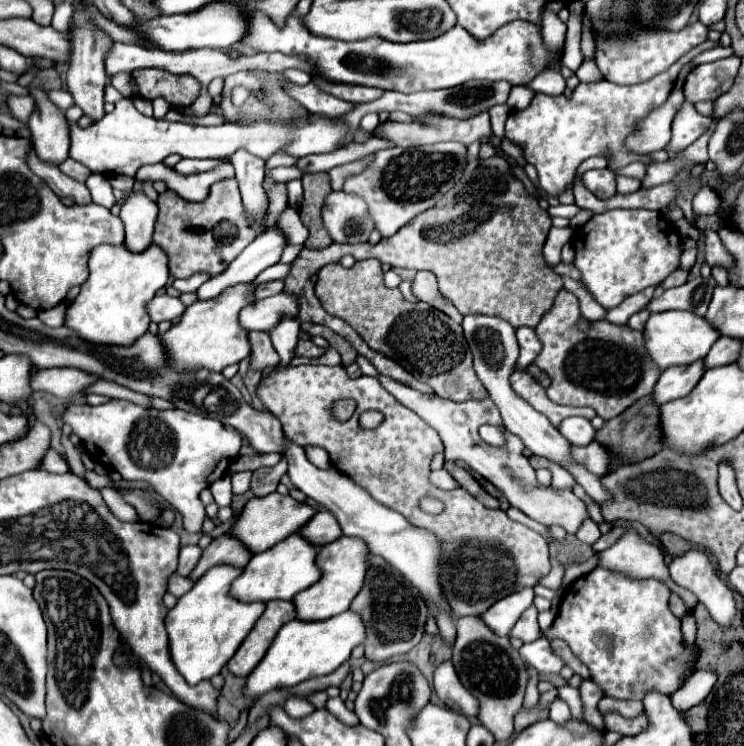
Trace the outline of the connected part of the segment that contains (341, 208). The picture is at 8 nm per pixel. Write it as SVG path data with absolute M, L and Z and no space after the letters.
M331 192L325 200L323 222L335 242L367 242L373 232L373 218L369 218L367 202L357 194Z

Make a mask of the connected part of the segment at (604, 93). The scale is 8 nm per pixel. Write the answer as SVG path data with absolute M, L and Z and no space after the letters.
M703 42L701 46L693 48L689 54L679 58L669 70L657 74L657 78L651 78L643 84L633 86L621 86L613 84L609 80L599 80L591 84L579 84L571 98L567 96L549 96L537 92L531 104L523 110L513 110L507 118L505 126L505 138L517 144L523 150L525 162L533 164L539 174L539 186L549 192L551 196L559 196L565 186L573 180L573 172L577 166L591 156L609 156L609 168L619 170L625 168L631 162L643 162L649 166L649 162L655 162L647 154L633 154L625 148L625 138L635 130L637 122L643 120L651 110L659 108L673 90L673 84L681 72L681 68L691 62L697 54L703 50L715 48L719 42Z

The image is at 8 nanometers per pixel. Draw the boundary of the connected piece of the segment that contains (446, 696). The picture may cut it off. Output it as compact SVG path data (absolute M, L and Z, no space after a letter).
M447 660L435 670L435 692L443 706L449 710L457 710L459 714L465 714L467 718L475 718L479 714L479 702L477 698L459 682L459 676L453 668L453 664Z

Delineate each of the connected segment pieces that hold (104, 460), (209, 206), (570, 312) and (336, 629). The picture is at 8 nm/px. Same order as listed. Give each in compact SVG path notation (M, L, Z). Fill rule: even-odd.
M109 400L107 404L101 406L73 404L61 414L61 420L71 424L73 432L81 438L81 442L97 450L97 458L103 466L119 472L123 480L131 480L131 482L141 480L151 484L157 494L161 494L173 508L177 508L183 514L183 526L191 534L193 532L199 534L203 528L203 520L207 518L205 506L199 500L199 492L203 488L209 488L215 480L219 480L227 472L229 462L237 458L241 448L241 434L209 416L189 414L177 408L155 410L155 408L137 406L129 400Z
M237 178L215 182L203 202L185 202L179 194L173 194L173 190L165 190L159 194L157 204L159 216L153 242L167 252L173 278L189 278L197 272L209 276L221 274L261 230L259 222L253 226L245 214Z
M565 288L559 290L553 306L535 328L543 348L533 364L551 378L547 396L555 404L589 406L601 418L611 420L639 398L651 394L661 370L649 362L641 330L633 330L627 324L611 324L607 320L589 322L587 330L579 330L577 324L581 320L585 318L581 316L577 296Z
M351 610L337 614L329 620L321 620L321 622L291 620L279 630L279 634L273 640L265 658L247 676L247 686L245 686L243 694L247 698L259 698L269 690L275 690L281 686L291 688L303 680L329 674L329 672L337 670L343 662L347 662L353 648L363 642L365 642L365 626L363 626L359 614L353 614Z

